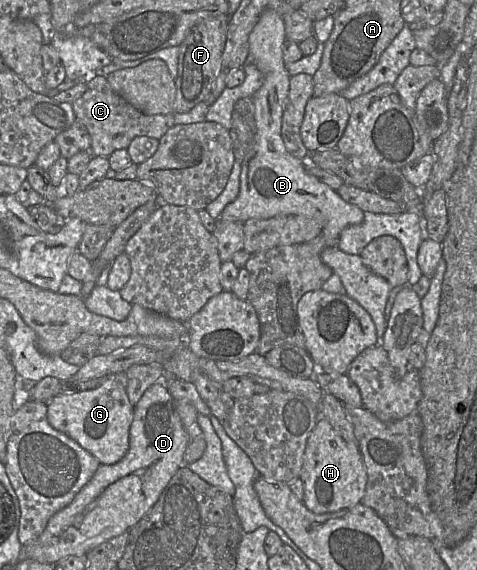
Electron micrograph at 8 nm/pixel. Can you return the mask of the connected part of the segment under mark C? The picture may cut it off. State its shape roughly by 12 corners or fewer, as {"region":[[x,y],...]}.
{"region":[[106,77],[86,82],[71,105],[93,156],[159,140],[174,114],[143,114]]}

